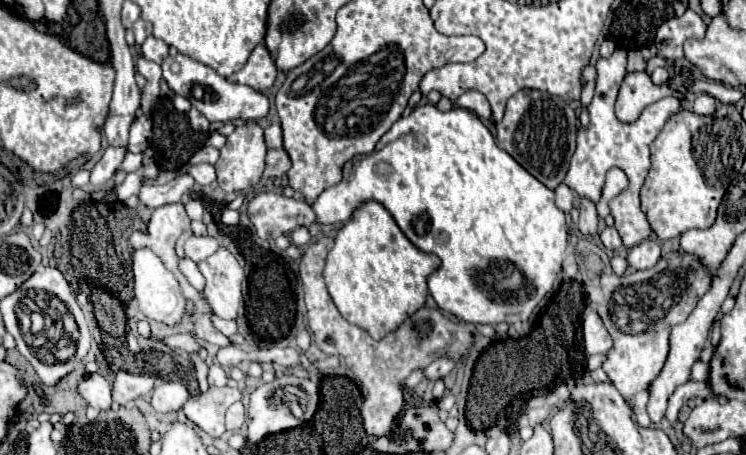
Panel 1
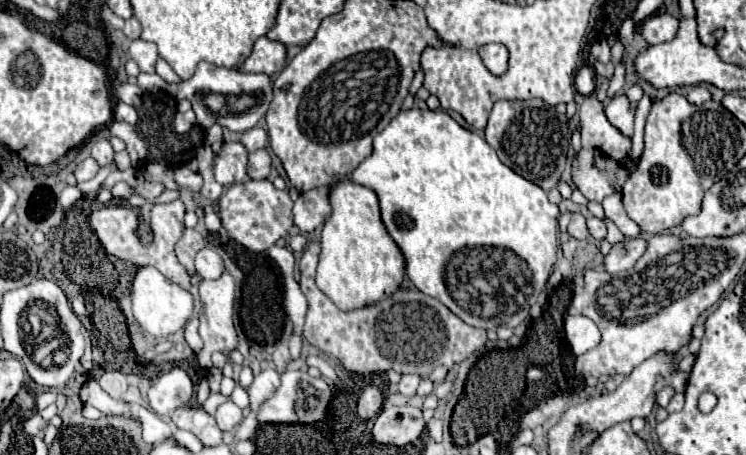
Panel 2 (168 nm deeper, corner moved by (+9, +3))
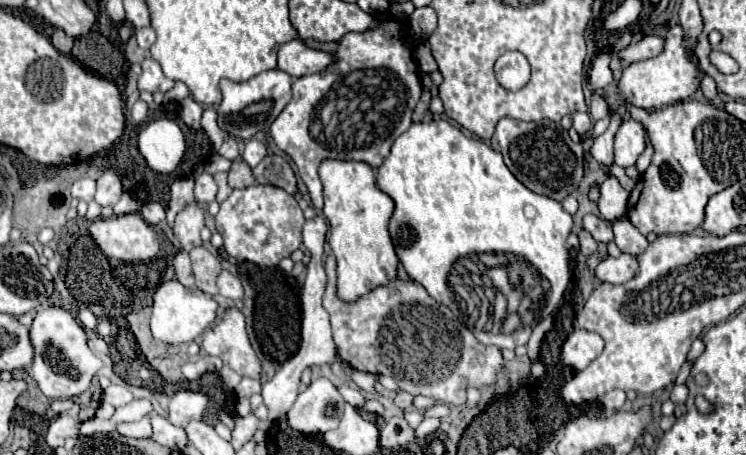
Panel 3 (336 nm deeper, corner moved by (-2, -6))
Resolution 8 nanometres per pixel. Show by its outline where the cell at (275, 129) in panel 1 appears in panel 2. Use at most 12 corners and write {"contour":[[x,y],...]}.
{"contour":[[253,127],[237,141],[245,149],[257,151],[267,145],[265,129]]}

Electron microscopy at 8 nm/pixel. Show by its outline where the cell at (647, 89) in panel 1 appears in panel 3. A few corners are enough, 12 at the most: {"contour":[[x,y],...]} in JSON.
{"contour":[[628,118],[614,138],[614,164],[634,166],[646,144],[640,122]]}

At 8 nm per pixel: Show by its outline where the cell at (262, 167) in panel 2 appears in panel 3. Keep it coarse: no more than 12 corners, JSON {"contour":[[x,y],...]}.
{"contour":[[268,154],[254,170],[258,184],[296,192],[290,164]]}

